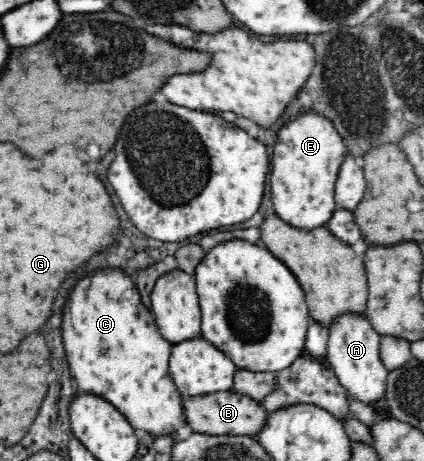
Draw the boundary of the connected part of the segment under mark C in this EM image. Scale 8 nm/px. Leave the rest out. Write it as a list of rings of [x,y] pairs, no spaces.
[[[108,271],[80,281],[64,311],[63,344],[71,374],[79,389],[105,399],[139,434],[147,433],[158,439],[172,435],[187,425],[184,399],[169,370],[173,345],[161,336],[150,308],[142,304],[139,294],[124,273]]]

